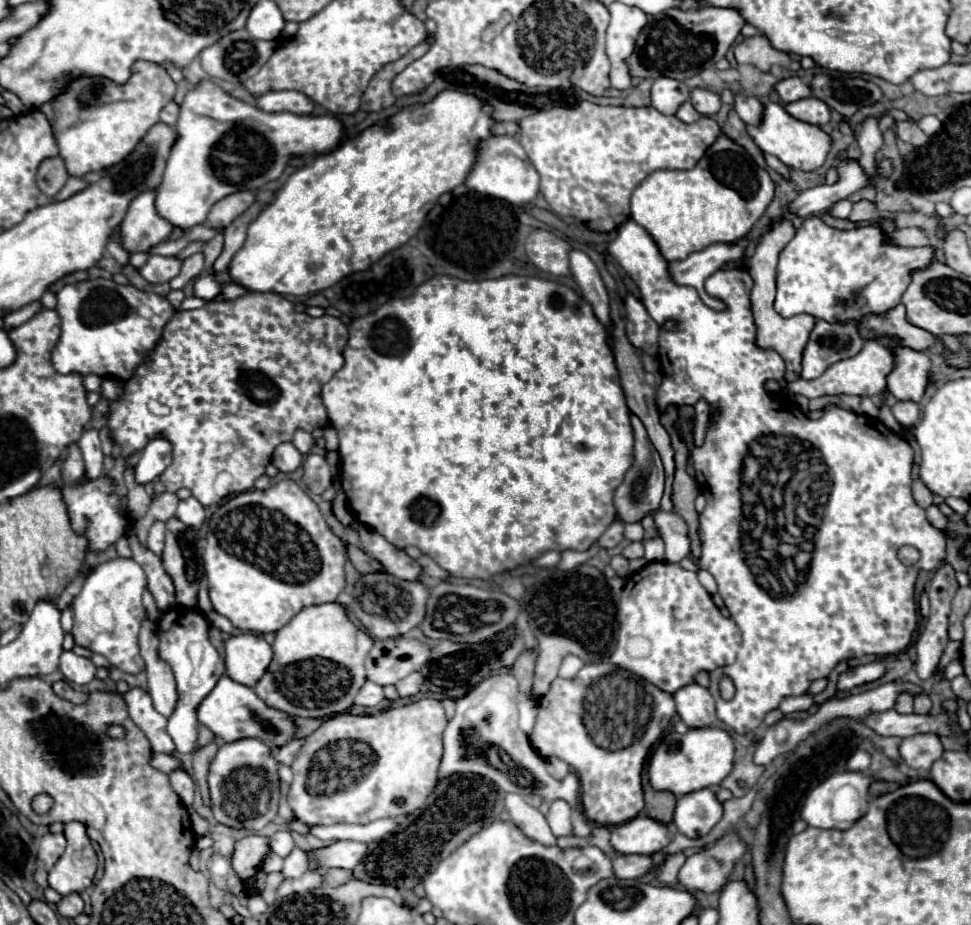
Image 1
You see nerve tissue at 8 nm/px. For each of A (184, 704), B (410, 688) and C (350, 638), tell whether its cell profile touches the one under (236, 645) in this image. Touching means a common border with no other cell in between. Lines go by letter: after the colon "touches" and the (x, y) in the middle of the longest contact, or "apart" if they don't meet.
A: touches (224, 664)
B: apart
C: touches (268, 665)

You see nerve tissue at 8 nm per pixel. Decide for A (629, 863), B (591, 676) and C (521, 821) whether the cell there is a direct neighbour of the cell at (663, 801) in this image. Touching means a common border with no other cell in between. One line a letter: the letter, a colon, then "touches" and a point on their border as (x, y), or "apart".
A: apart
B: touches (642, 792)
C: apart

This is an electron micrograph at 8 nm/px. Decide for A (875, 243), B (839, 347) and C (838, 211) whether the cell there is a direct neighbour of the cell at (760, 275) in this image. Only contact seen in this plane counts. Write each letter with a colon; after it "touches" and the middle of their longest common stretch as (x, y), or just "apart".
A: touches (776, 287)
B: touches (804, 348)
C: apart

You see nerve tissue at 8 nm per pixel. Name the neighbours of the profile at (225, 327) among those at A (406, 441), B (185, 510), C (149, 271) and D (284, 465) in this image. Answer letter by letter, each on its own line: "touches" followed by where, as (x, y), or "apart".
A: touches (333, 374)
B: touches (198, 500)
C: apart
D: touches (276, 447)

